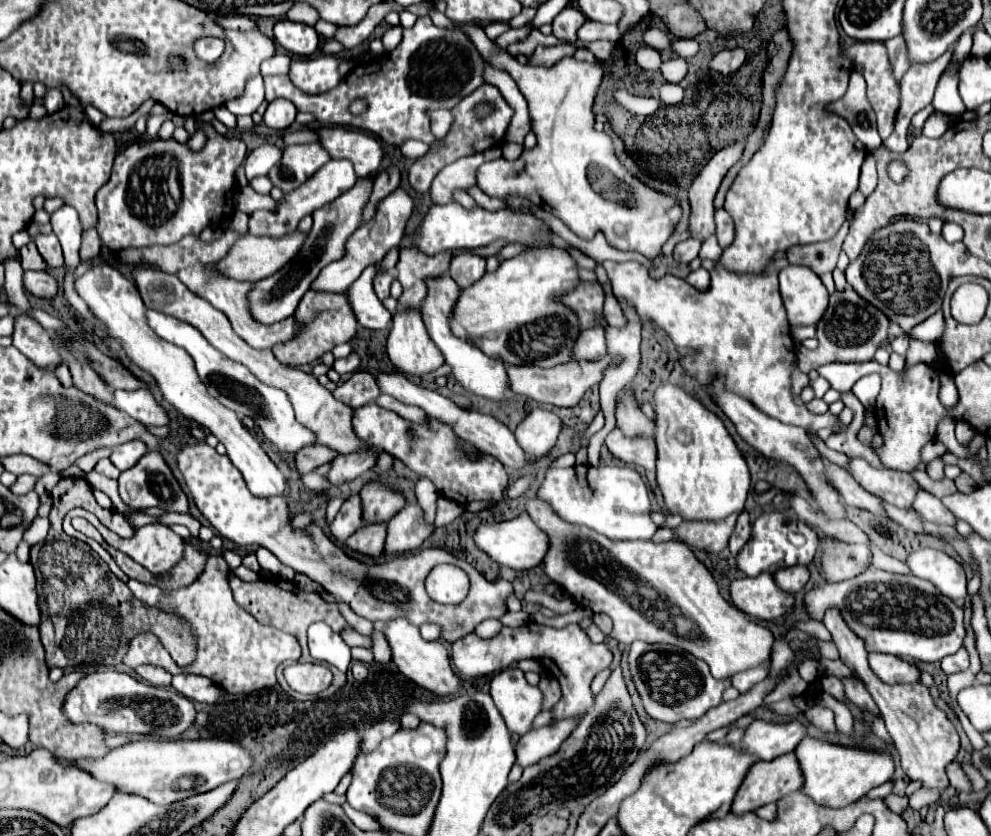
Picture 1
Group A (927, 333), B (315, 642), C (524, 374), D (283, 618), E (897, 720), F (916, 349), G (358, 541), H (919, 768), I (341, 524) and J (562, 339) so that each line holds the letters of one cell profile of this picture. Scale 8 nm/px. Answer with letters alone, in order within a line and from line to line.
A
B
C
D
E H
F
G
I
J

